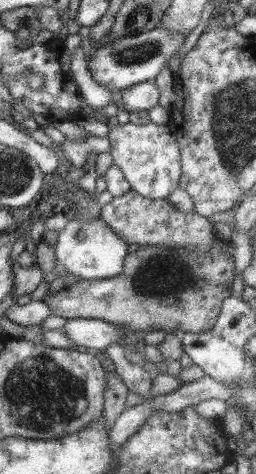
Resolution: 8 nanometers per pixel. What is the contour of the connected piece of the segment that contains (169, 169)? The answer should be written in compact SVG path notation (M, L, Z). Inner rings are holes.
M110 122L110 125L111 129L106 137L109 141L108 152L112 156L112 165L123 174L123 178L129 184L130 189L149 200L167 199L167 196L178 187L181 175L180 151L175 135L170 133L166 124L157 125L153 122L147 122L144 125L135 125L130 122L124 124Z

